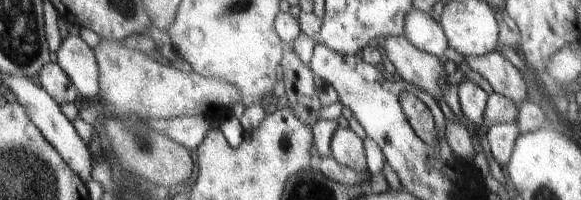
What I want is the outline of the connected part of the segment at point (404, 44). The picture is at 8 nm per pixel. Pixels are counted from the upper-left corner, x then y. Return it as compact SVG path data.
M387 37L385 52L403 81L424 90L437 104L444 100L450 85L441 80L445 74L444 59L415 48L407 37Z

